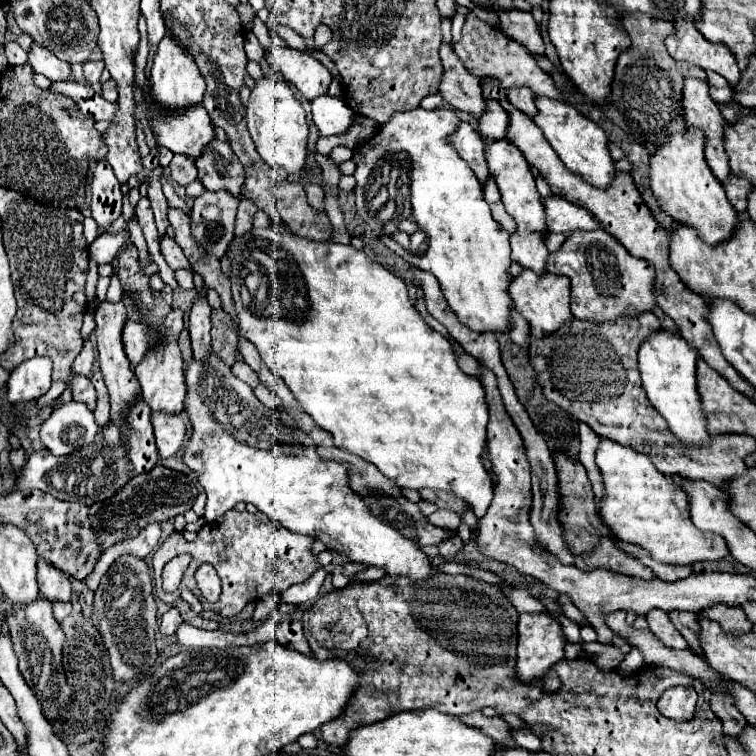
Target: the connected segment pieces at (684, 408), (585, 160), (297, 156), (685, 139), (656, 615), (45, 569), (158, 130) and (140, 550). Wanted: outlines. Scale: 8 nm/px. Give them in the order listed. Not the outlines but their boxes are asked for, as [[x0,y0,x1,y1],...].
[[639,327,709,447],[533,95,615,189],[247,75,309,175],[649,127,737,245],[647,609,687,649],[37,559,71,601],[143,85,213,157],[87,523,161,591]]

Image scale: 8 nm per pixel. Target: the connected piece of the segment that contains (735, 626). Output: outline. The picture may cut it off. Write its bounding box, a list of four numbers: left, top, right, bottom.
[701,605,753,635]

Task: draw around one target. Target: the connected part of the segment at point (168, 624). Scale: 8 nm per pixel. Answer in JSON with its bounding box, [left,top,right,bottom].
[161,607,183,635]

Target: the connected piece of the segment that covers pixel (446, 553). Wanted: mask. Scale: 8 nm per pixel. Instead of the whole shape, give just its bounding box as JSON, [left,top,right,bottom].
[439,537,463,559]

